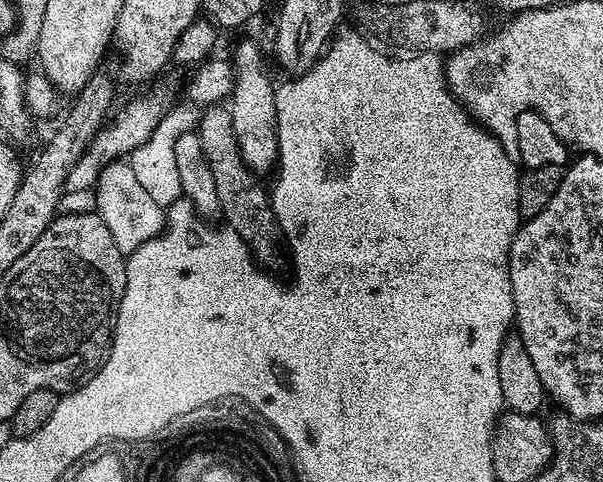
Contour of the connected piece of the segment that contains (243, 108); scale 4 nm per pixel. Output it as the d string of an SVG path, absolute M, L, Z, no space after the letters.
M242 40L234 48L232 55L236 75L233 77L234 91L228 97L228 107L232 114L232 130L240 146L240 154L246 165L255 174L273 173L278 162L278 100L274 88L261 68L262 52L250 40Z

